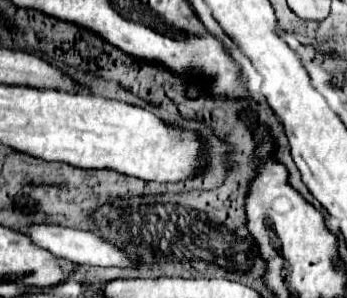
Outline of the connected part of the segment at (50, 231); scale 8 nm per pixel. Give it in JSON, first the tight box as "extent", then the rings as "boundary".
{"extent":[20,224,132,266],"boundary":[[[32,224],[26,230],[20,230],[20,234],[28,236],[36,246],[54,252],[54,256],[66,256],[74,264],[94,264],[94,266],[132,264],[132,260],[128,260],[120,248],[100,240],[98,236],[92,236],[92,232],[64,226]]]}

